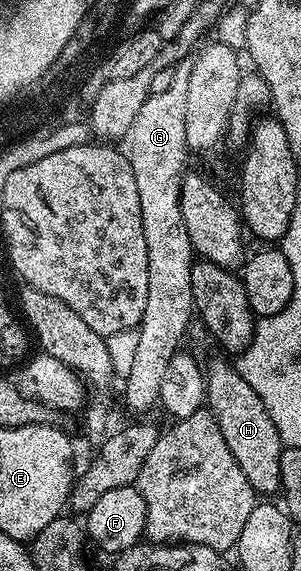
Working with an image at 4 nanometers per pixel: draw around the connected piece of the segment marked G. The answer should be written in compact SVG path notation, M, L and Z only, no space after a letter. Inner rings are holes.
M187 56L176 62L173 67L174 79L170 88L161 94L150 94L138 110L138 117L132 123L128 135L130 150L128 157L134 180L137 183L139 206L142 211L142 228L146 239L147 252L147 296L146 309L136 335L134 358L126 373L124 396L127 406L134 412L144 412L159 401L160 385L163 375L173 356L181 349L180 344L194 316L193 287L190 281L190 270L196 255L192 251L192 243L186 231L181 208L181 182L183 182L188 166L186 154L189 147L186 142L187 87L190 86L190 75L194 58Z

